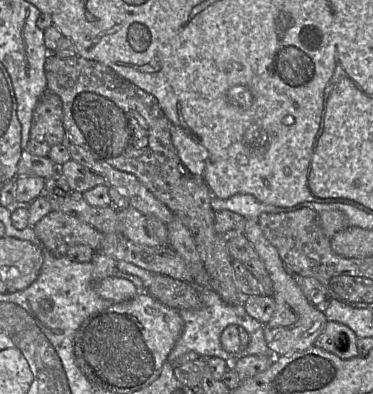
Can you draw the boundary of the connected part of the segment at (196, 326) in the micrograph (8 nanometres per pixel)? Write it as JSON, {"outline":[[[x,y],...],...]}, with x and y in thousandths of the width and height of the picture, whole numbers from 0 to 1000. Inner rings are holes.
{"outline":[[[536,731],[542,777],[525,787],[477,787],[493,817],[491,840],[469,871],[464,886],[448,904],[448,916],[461,921],[480,904],[520,891],[536,906],[590,906],[622,919],[641,898],[654,901],[718,901],[727,898],[705,845],[708,825],[681,810],[657,787],[649,766],[633,774],[606,772],[568,731]],[[611,825],[638,825],[651,830],[668,848],[668,873],[641,898],[617,898],[592,876],[592,845]]]}

